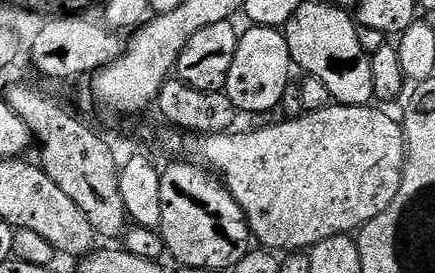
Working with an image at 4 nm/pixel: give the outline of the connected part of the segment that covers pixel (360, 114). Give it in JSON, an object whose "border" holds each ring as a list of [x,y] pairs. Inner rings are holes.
{"border":[[[330,104],[322,110],[310,110],[302,113],[299,118],[291,118],[288,121],[275,125],[275,127],[267,127],[262,130],[246,129],[246,134],[237,134],[238,132],[230,132],[228,134],[206,134],[200,139],[201,142],[197,146],[196,157],[208,169],[216,172],[221,181],[225,183],[231,192],[233,199],[239,204],[239,208],[243,208],[245,218],[249,222],[249,233],[254,239],[257,238],[262,247],[268,248],[274,252],[294,252],[308,251],[317,243],[334,238],[340,234],[346,236],[352,235],[358,228],[368,224],[371,220],[375,220],[375,216],[382,214],[384,210],[391,204],[391,200],[395,200],[395,192],[399,192],[399,184],[403,176],[403,168],[405,167],[405,131],[402,123],[397,122],[389,114],[384,114],[376,105],[367,106],[342,106],[340,104]]]}

